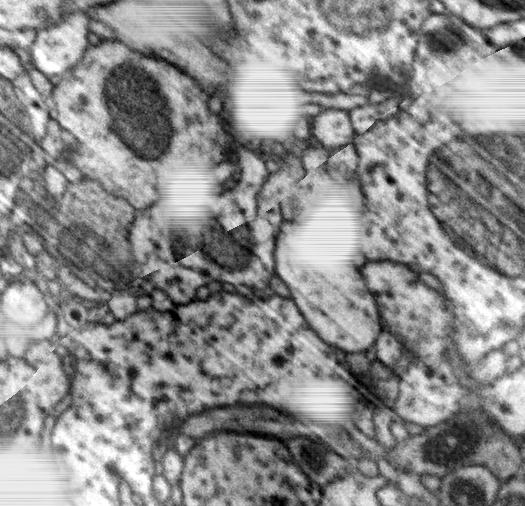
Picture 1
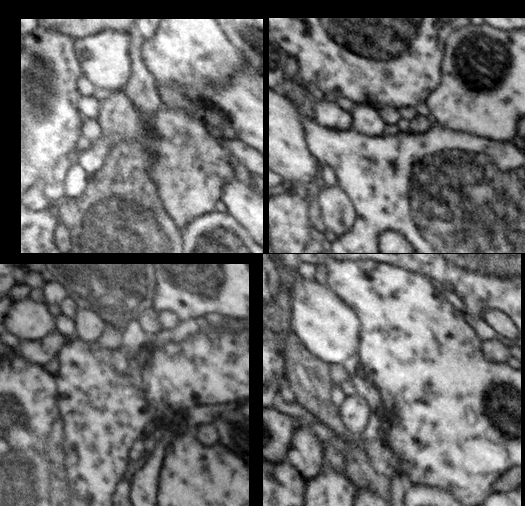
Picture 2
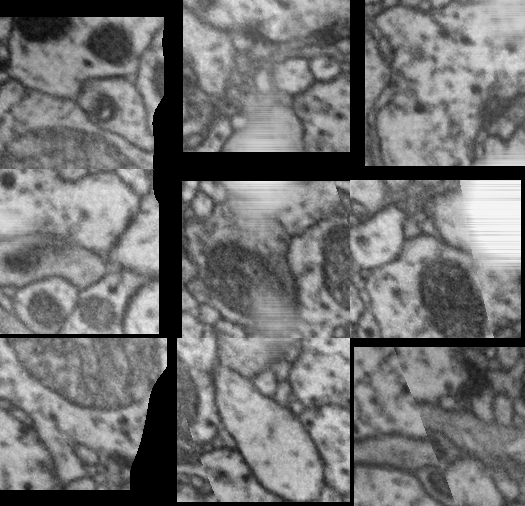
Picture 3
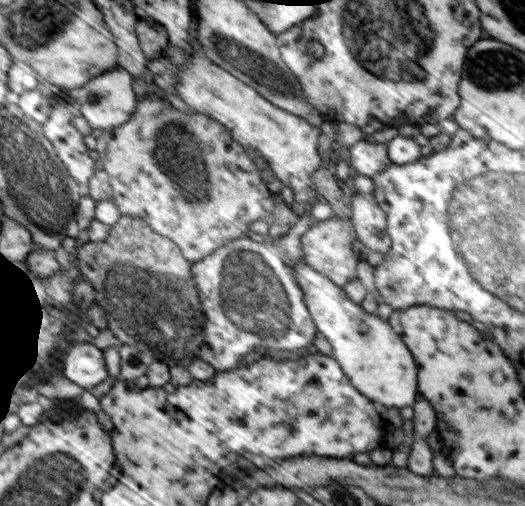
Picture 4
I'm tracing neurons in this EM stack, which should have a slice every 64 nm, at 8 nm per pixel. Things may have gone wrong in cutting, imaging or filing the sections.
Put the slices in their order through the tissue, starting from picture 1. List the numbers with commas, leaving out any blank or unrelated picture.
1, 3, 4, 2

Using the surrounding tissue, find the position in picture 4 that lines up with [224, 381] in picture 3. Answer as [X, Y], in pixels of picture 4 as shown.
[315, 287]

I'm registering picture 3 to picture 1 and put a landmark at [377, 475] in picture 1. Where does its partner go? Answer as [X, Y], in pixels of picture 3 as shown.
[503, 467]

